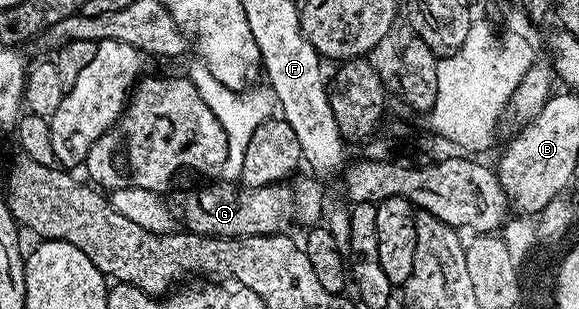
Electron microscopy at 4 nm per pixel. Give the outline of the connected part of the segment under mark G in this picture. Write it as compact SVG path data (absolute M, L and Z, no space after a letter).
M235 182L212 183L200 199L196 195L184 195L180 207L184 210L187 230L207 239L233 239L251 235L279 235L294 223L292 192L284 183L272 183L269 187L241 189Z

